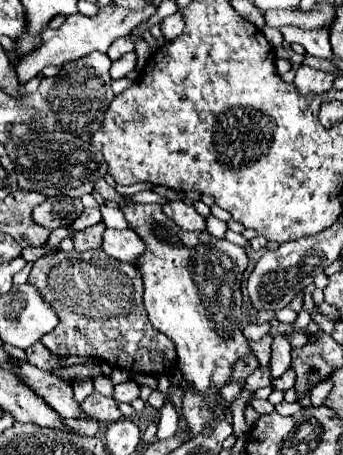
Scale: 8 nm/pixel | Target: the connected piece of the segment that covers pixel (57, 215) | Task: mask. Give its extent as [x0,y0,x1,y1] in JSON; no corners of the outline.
[32,197,84,231]

